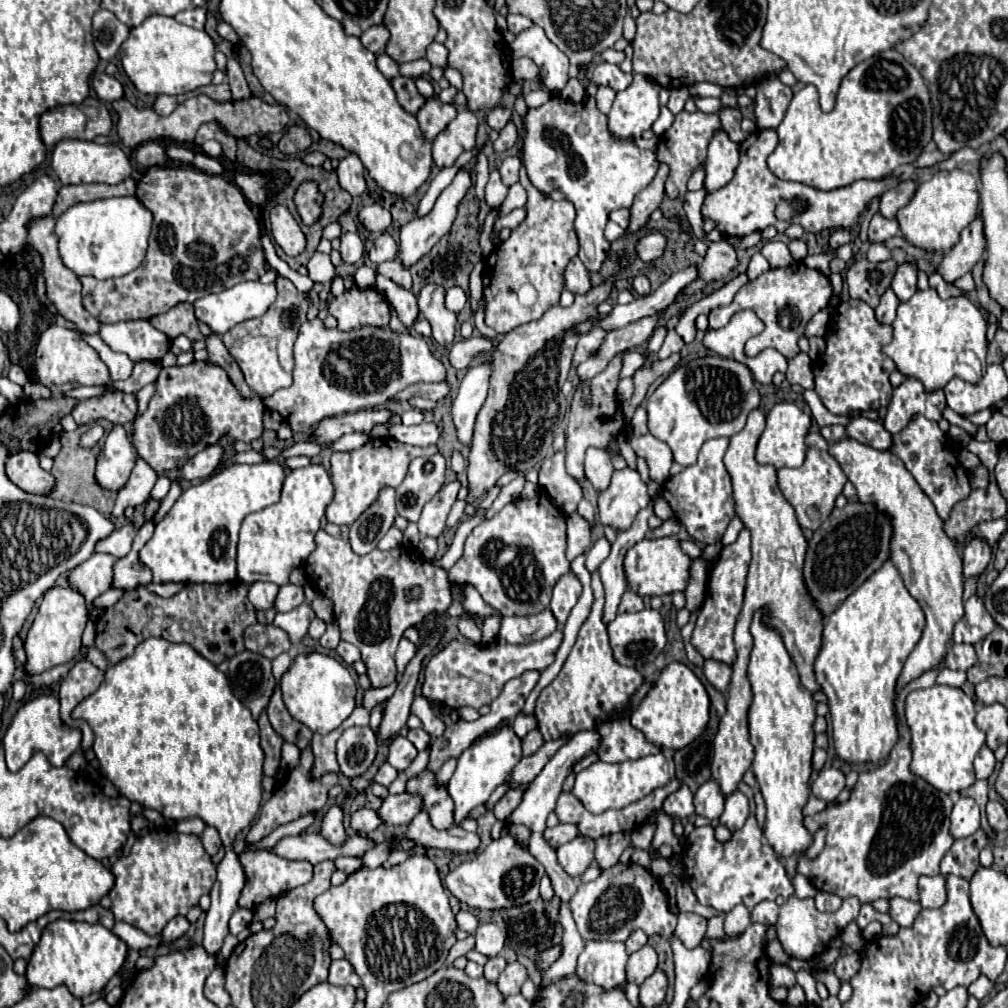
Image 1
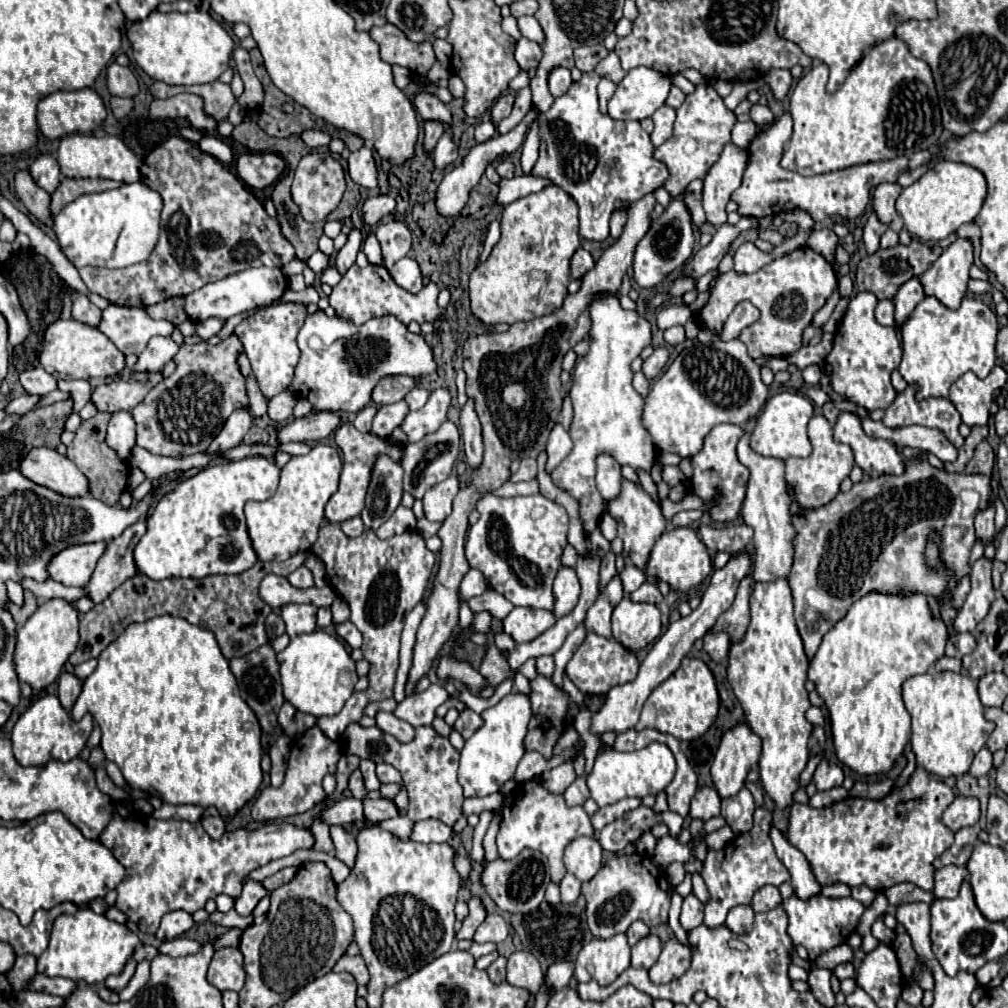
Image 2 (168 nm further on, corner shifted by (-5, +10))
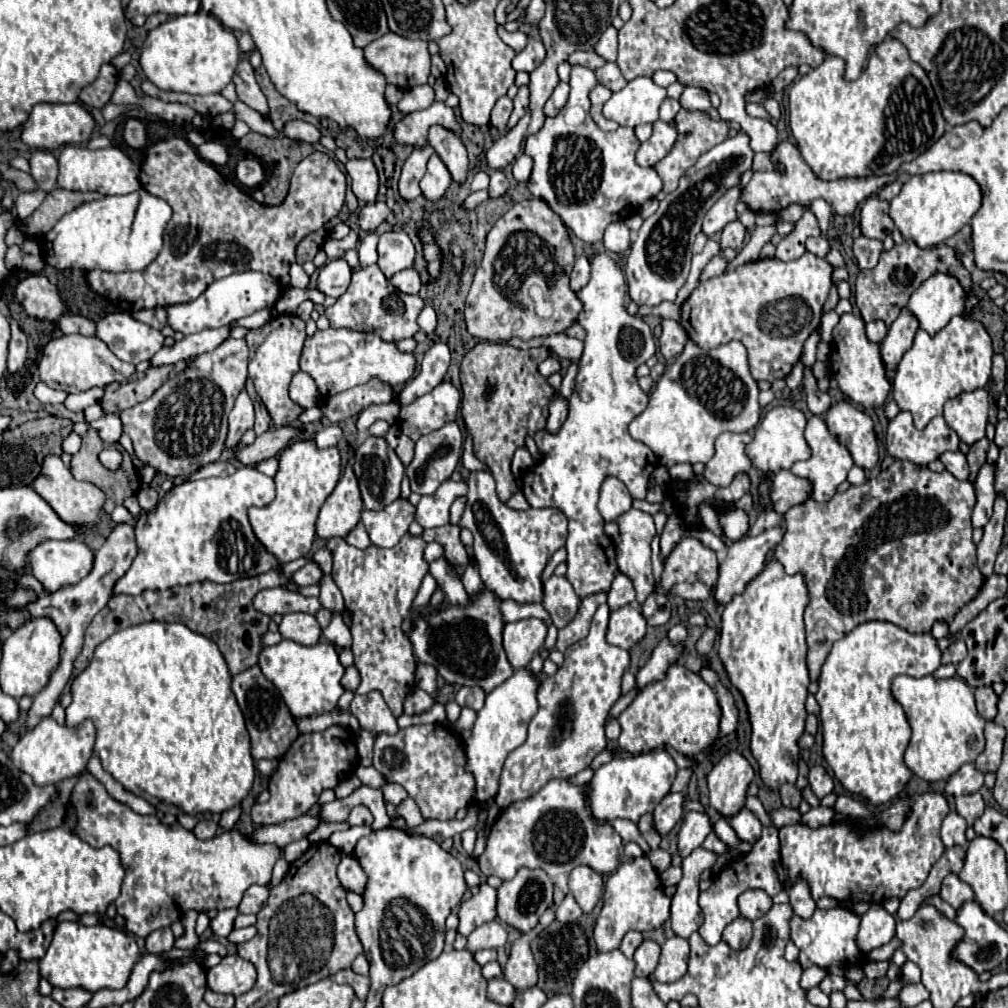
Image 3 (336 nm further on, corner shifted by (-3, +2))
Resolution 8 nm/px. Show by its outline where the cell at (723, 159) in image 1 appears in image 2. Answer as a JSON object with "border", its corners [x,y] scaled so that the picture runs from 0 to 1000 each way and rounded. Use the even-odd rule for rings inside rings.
{"border":[[[719,144],[713,160],[703,168],[697,182],[697,207],[701,219],[707,223],[717,223],[721,219],[719,203],[725,197],[725,191],[735,184],[737,172],[741,166],[741,152],[731,144]]]}

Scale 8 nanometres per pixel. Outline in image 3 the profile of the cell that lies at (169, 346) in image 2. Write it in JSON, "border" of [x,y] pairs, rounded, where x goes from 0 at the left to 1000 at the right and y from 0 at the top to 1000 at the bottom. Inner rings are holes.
{"border":[[[227,324],[203,326],[199,330],[186,332],[182,338],[176,338],[170,344],[160,344],[148,356],[150,364],[162,364],[162,362],[172,362],[172,360],[182,358],[182,356],[193,356],[195,352],[217,344],[225,334],[227,334]]]}

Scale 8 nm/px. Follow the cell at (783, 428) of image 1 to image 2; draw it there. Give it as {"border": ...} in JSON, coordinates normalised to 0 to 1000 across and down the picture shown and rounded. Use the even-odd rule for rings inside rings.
{"border":[[[777,388],[769,394],[765,394],[759,400],[759,406],[753,410],[749,426],[743,434],[745,445],[757,453],[801,453],[805,449],[805,439],[801,434],[801,420],[807,412],[807,402],[799,392],[793,392],[789,388]]]}

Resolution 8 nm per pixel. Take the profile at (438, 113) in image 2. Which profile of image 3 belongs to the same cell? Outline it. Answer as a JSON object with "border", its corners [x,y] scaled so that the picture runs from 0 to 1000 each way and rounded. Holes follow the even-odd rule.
{"border":[[[430,124],[426,128],[424,140],[434,150],[438,160],[443,164],[447,176],[455,182],[461,180],[463,168],[465,168],[465,158],[463,158],[463,150],[461,150],[461,144],[457,142],[455,134],[438,124]]]}

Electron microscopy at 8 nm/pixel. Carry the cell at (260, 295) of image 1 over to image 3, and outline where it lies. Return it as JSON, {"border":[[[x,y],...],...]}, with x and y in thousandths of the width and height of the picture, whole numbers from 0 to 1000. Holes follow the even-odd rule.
{"border":[[[245,269],[245,271],[233,271],[227,275],[221,275],[213,281],[209,281],[193,299],[170,303],[166,305],[166,318],[174,328],[180,328],[184,332],[195,330],[201,326],[215,326],[221,322],[227,322],[233,316],[251,313],[259,307],[271,305],[279,295],[277,281],[263,271],[257,269]]]}

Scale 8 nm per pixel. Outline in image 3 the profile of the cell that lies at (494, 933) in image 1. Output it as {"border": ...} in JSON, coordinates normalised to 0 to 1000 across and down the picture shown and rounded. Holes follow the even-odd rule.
{"border":[[[485,914],[473,920],[463,930],[463,943],[471,945],[477,941],[493,941],[499,939],[503,935],[503,924],[495,914]]]}

